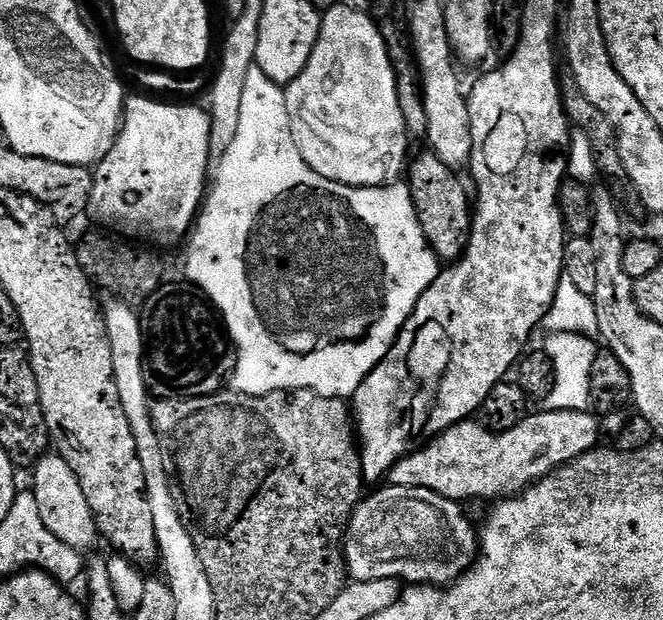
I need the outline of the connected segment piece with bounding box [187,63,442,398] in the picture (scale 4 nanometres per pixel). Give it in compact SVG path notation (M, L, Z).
M254 63L246 74L246 90L242 90L242 118L238 118L238 132L230 142L224 157L215 165L210 187L203 197L202 207L194 220L188 244L188 276L191 283L211 303L222 317L223 327L234 349L234 371L230 376L233 389L247 396L269 396L281 390L307 390L319 396L355 397L358 386L392 349L396 335L404 329L418 298L436 281L442 271L441 261L430 250L416 220L416 207L407 183L393 182L382 188L352 188L330 178L322 178L302 158L292 137L290 122L284 111L284 88L271 81Z

